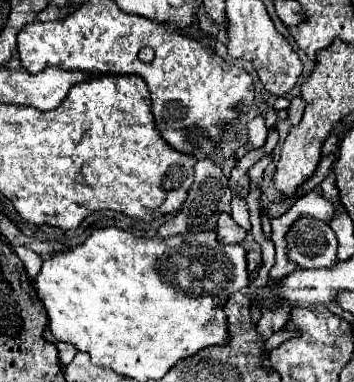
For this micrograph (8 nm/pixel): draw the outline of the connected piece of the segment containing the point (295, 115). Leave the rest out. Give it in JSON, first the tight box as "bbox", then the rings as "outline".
{"bbox":[288,97,304,125],"outline":[[[294,97],[290,101],[290,107],[288,107],[288,119],[292,125],[298,125],[300,119],[302,119],[302,113],[304,113],[304,99],[302,97]]]}

